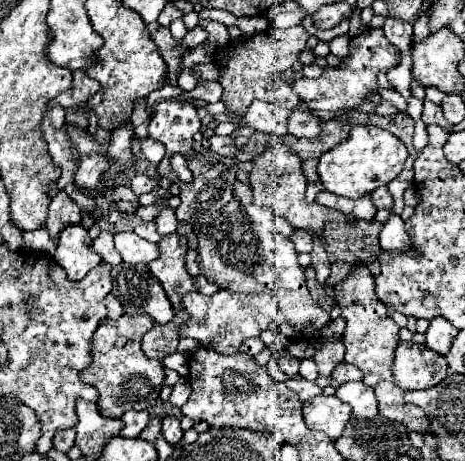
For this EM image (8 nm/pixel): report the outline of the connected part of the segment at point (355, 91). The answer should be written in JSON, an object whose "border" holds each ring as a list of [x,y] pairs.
{"border":[[[367,27],[361,35],[351,37],[349,41],[349,55],[341,59],[337,67],[325,67],[319,79],[295,79],[293,89],[299,95],[301,103],[305,103],[311,111],[343,111],[353,109],[367,101],[369,95],[377,93],[377,73],[387,71],[399,63],[401,51],[391,45],[383,33],[383,29]]]}

